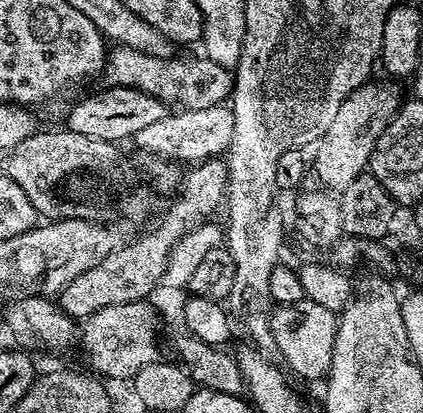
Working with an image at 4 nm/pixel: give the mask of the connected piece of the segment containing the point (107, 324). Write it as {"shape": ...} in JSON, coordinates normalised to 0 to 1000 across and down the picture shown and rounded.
{"shape":[[[350,724],[291,731],[199,768],[187,794],[187,843],[191,833],[222,903],[305,925],[329,893],[374,869],[371,755],[352,734]]]}

